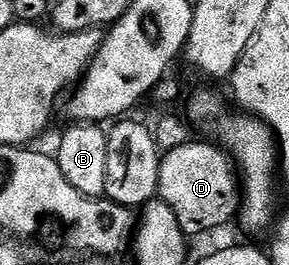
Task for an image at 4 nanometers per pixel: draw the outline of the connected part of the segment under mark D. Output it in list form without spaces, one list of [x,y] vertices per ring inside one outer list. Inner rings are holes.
[[[189,142],[176,146],[161,157],[158,165],[158,195],[170,209],[169,215],[178,221],[187,237],[202,236],[222,228],[240,212],[240,192],[231,161],[217,143]]]

